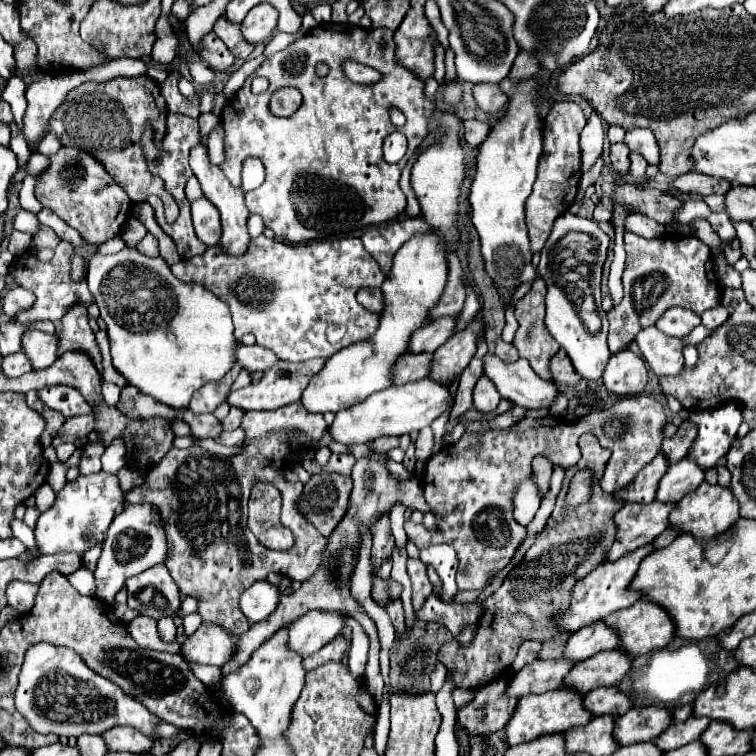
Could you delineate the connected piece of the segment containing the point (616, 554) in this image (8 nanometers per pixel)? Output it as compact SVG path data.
M653 501L649 505L641 503L625 503L621 511L617 511L617 537L615 543L605 557L605 561L617 561L625 553L653 541L657 535L665 531L669 525L669 513L675 503L659 503Z

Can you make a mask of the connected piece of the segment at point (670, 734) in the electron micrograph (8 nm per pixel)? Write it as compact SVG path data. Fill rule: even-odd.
M689 717L687 721L675 721L657 737L657 745L661 745L661 749L665 751L671 751L691 741L697 741L705 733L709 723L709 717Z

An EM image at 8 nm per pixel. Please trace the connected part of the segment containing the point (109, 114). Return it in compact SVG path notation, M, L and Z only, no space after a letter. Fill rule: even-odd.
M139 75L139 77L115 77L111 81L105 81L105 83L95 83L95 81L89 81L89 83L83 83L79 87L75 87L73 91L67 93L65 101L57 107L57 111L51 115L49 119L49 131L59 139L59 143L63 147L77 147L85 153L89 153L91 157L97 157L103 165L105 165L105 171L125 189L125 193L129 193L129 199L133 203L137 201L145 201L149 195L157 195L161 201L163 201L163 207L165 207L165 217L169 223L173 223L179 215L179 207L177 207L177 201L175 197L165 189L165 181L157 175L153 175L147 165L145 165L145 159L143 159L143 151L139 147L139 137L143 133L143 127L145 123L151 123L153 127L153 139L159 147L165 135L165 101L161 99L161 93L159 93L159 85L149 77L149 75Z

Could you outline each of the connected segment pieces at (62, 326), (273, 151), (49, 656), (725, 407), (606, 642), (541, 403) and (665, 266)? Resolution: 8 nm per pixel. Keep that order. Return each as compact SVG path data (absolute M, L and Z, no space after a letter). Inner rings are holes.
M75 305L65 313L65 317L59 323L59 351L81 351L91 357L93 365L97 367L99 373L103 373L103 363L101 363L101 349L95 341L95 335L89 327L89 317L87 309L83 305Z
M353 23L317 25L313 31L309 31L305 37L297 39L295 43L291 43L287 49L267 57L265 65L261 65L261 69L257 69L253 75L249 76L243 83L243 87L237 91L237 95L227 101L223 115L221 115L221 121L225 125L227 159L221 163L221 169L233 185L241 187L243 159L253 155L263 161L265 183L259 189L245 193L245 205L247 205L249 213L257 213L263 217L265 227L269 227L277 239L291 241L291 243L311 241L311 239L319 239L319 237L329 239L329 237L337 237L337 235L347 235L347 233L363 229L367 225L379 225L379 223L391 221L403 213L405 195L399 187L399 177L401 177L401 171L407 165L407 161L413 157L415 149L421 145L421 141L429 133L429 119L435 109L435 103L427 101L423 97L421 81L417 81L417 77L413 77L413 73L409 73L409 69L401 69L401 65L397 65L393 61L393 53L391 53L393 47L395 47L393 33L389 33L389 29L363 29ZM345 61L357 61L361 65L373 67L383 73L383 79L375 85L357 85L345 75L345 71L343 71ZM317 63L329 65L327 77L323 77L323 79L317 77L317 73L315 73ZM256 75L267 77L269 87L267 91L255 95L251 92L251 78ZM281 87L301 89L303 105L291 117L277 117L277 115L271 115L271 111L269 111L271 96ZM391 105L399 107L403 111L403 115L407 117L407 123L403 127L395 127L389 121L387 109ZM395 131L399 131L407 137L409 149L407 149L407 155L397 165L389 165L383 161L381 145L383 145L383 139ZM295 203L319 203L321 209L317 209L317 211L321 211L321 213L315 215L315 219L309 215L303 221L301 213L295 209ZM325 223L327 223L327 227L323 233L323 231L319 231L319 227ZM329 223L335 225L337 231L331 231Z
M37 643L27 649L15 693L15 705L37 733L79 737L81 733L99 735L115 725L131 725L149 739L161 741L161 737L155 735L161 719L155 717L137 699L123 693L119 685L89 669L81 655L73 653L69 647Z
M727 401L715 409L693 411L689 419L699 427L689 457L693 457L701 469L711 469L727 455L731 443L735 441L739 425L743 423L741 407L735 401Z
M595 621L571 635L563 657L573 659L573 661L583 661L599 651L617 649L617 645L619 645L617 631L605 625L605 621Z
M485 355L483 371L495 383L501 397L525 409L551 407L555 397L559 395L557 385L533 373L529 361L525 359L519 359L515 363L503 363L495 355Z
M625 232L625 271L623 271L623 301L607 311L609 319L609 349L617 353L633 343L635 335L657 323L671 307L693 309L701 315L705 309L721 305L723 293L713 271L713 255L699 237L659 237L643 239Z

